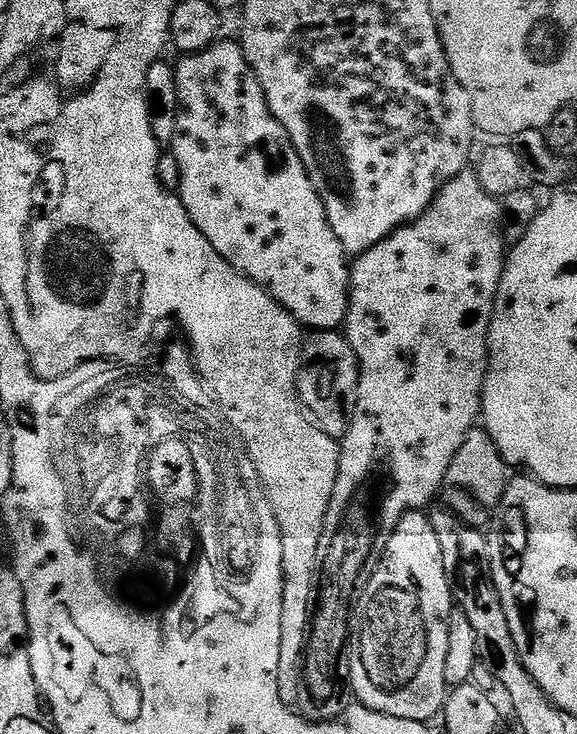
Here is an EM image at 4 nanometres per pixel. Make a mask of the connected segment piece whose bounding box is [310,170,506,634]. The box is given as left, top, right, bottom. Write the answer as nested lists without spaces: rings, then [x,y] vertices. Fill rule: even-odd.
[[[465,170],[458,173],[450,182],[446,182],[446,186],[440,188],[436,197],[430,202],[428,209],[417,220],[399,228],[370,250],[359,253],[351,265],[346,335],[360,363],[360,397],[356,403],[356,416],[352,419],[348,433],[342,438],[340,469],[338,470],[338,478],[334,482],[334,494],[328,507],[324,533],[318,546],[316,589],[312,592],[310,610],[310,630],[318,630],[318,634],[320,634],[320,630],[338,630],[338,632],[347,630],[349,633],[353,631],[353,620],[360,607],[360,599],[364,596],[364,590],[372,578],[372,573],[380,564],[380,557],[386,550],[398,522],[402,522],[402,518],[408,512],[427,509],[427,504],[435,496],[437,499],[441,495],[446,470],[450,470],[450,462],[454,462],[454,454],[458,454],[462,442],[466,442],[466,434],[470,434],[481,419],[484,379],[488,373],[490,322],[492,321],[498,286],[502,282],[506,259],[504,240],[506,241],[506,229],[501,201],[489,194],[482,186],[480,177],[476,175],[475,171]]]

